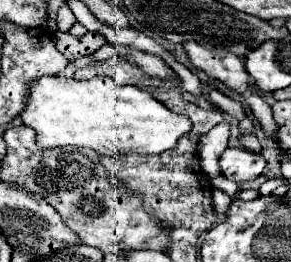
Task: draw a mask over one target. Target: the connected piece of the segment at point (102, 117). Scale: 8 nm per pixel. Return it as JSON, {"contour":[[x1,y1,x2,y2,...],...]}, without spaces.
{"contour":[[59,75,39,77,29,85,27,105,19,113,19,119,35,131,39,149,75,145,111,157,123,153,157,155,175,147,191,125,185,115,169,111,163,103,137,87,117,85,109,77,77,81]]}

